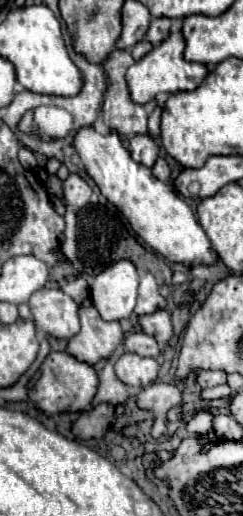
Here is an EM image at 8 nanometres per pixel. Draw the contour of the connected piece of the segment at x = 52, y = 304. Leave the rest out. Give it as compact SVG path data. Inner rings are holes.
M37 290L29 298L35 326L53 338L69 340L79 332L79 306L63 290Z

